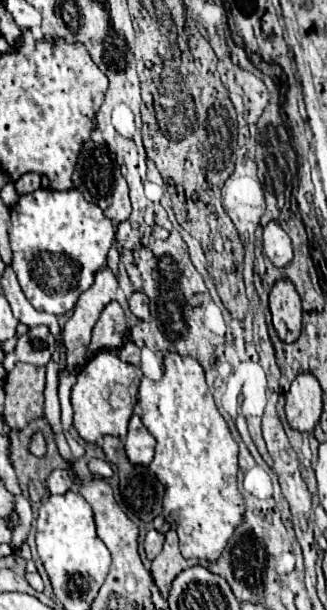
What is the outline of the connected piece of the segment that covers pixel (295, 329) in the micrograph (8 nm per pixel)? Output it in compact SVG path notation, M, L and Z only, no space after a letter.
M288 279L274 283L270 291L270 311L278 337L286 343L296 341L302 329L302 305L298 291Z

